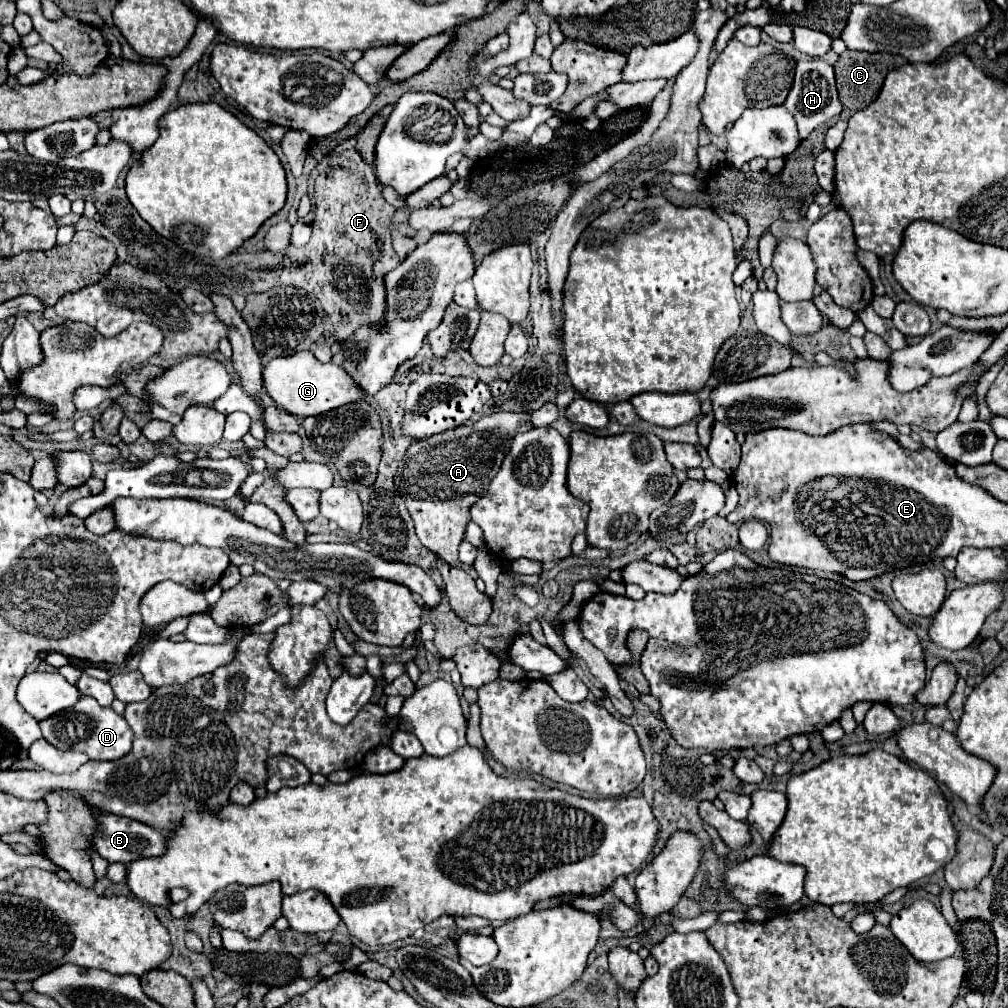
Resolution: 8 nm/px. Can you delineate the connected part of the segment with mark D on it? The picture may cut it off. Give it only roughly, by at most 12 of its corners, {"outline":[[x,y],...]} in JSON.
{"outline":[[89,696],[39,722],[55,748],[117,760],[133,732]]}

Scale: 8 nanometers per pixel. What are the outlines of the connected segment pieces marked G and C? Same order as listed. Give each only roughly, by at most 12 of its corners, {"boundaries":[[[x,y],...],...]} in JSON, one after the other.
{"boundaries":[[[311,352],[273,358],[267,394],[293,416],[365,400],[337,364]],[[845,50],[835,62],[841,120],[873,102],[907,60]]]}

